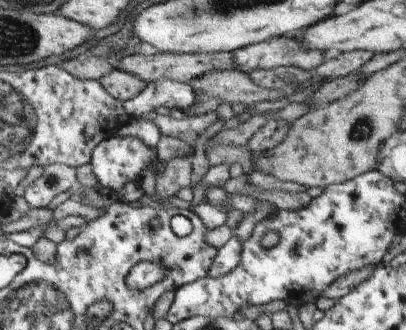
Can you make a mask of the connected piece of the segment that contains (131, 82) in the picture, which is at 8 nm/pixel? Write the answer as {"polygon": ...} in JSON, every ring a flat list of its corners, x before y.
{"polygon":[[117,69,103,73,98,82,105,88,105,92,111,94,112,98,119,101,136,98,147,86,139,76,127,74,123,70]]}

